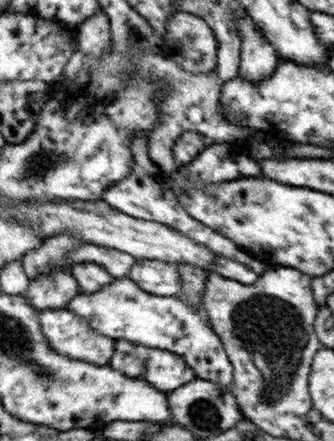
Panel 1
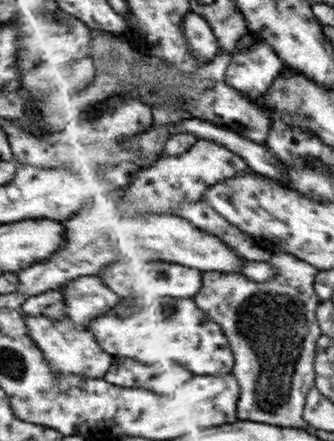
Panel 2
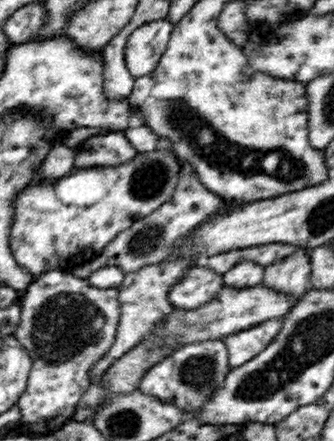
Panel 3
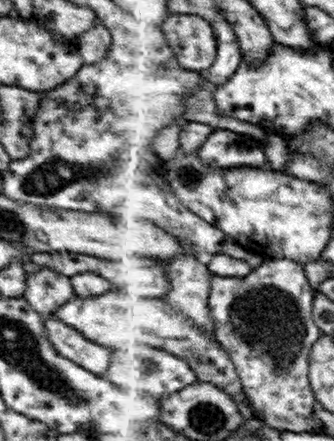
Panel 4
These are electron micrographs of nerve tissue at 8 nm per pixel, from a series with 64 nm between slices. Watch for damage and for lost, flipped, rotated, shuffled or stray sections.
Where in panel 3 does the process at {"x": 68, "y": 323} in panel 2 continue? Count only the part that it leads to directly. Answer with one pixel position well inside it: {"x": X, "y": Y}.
{"x": 242, "y": 346}

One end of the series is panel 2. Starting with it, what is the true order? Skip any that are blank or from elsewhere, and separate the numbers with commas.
2, 1, 4, 3

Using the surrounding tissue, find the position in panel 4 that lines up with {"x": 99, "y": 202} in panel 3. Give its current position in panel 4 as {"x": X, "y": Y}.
{"x": 235, "y": 197}

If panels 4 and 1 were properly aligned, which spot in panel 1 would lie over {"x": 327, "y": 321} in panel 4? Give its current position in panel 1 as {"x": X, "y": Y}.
{"x": 328, "y": 333}

